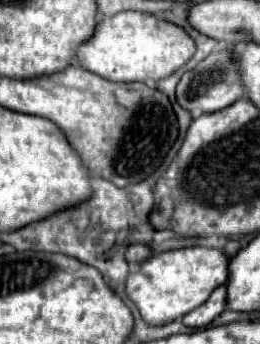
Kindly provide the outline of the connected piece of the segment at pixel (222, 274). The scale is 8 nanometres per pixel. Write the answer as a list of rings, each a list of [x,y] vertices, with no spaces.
[[[190,246],[168,250],[150,256],[142,262],[138,272],[130,272],[126,278],[126,296],[140,310],[140,316],[150,326],[160,326],[172,320],[180,320],[184,314],[208,300],[208,294],[228,278],[228,258],[222,250],[206,246]]]

